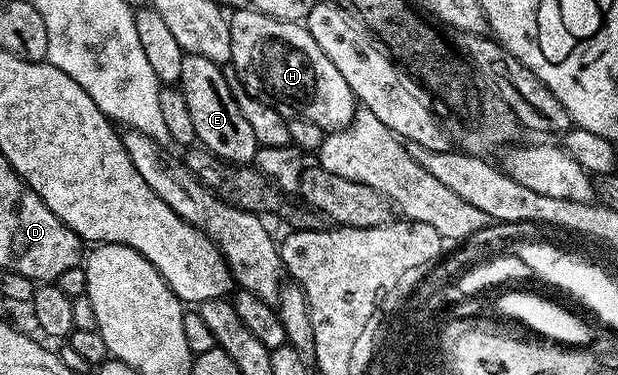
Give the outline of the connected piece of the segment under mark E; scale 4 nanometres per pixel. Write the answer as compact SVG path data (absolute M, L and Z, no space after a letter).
M185 54L178 88L186 99L186 108L190 110L196 140L203 148L233 167L244 167L255 162L258 146L254 131L250 123L246 123L242 107L238 107L230 91L230 83L226 83L226 75L217 62L204 56Z

